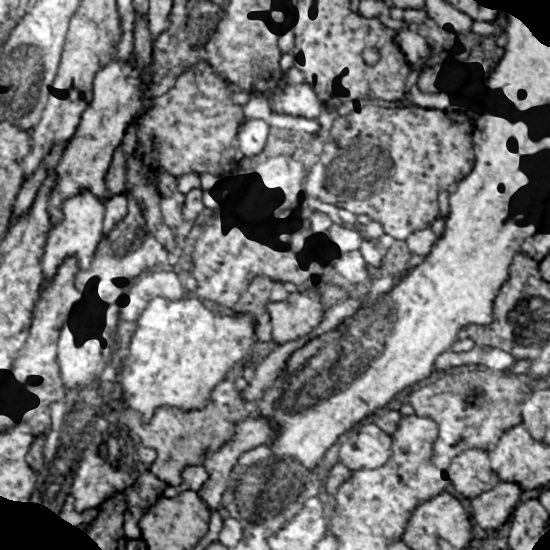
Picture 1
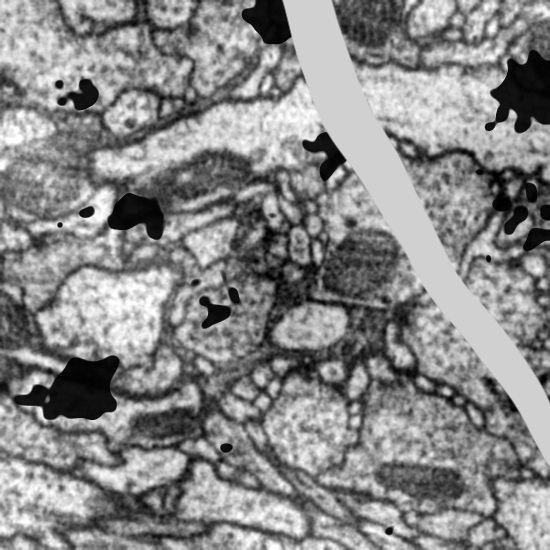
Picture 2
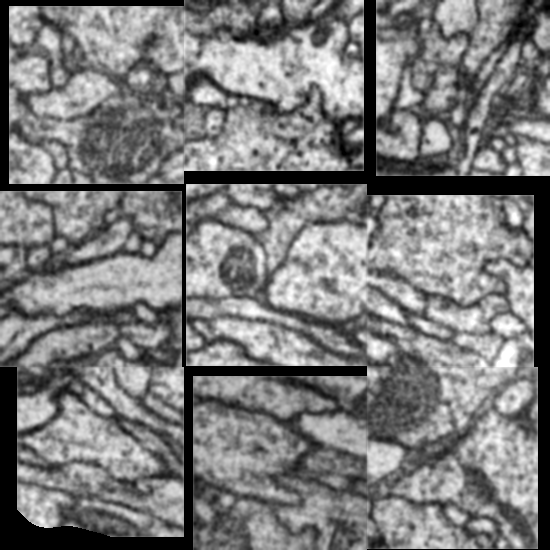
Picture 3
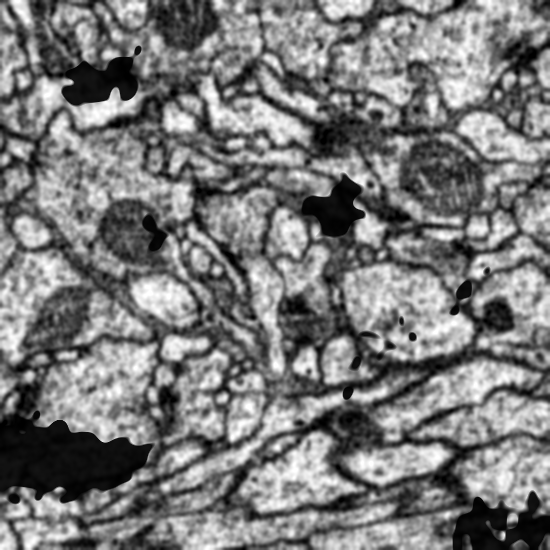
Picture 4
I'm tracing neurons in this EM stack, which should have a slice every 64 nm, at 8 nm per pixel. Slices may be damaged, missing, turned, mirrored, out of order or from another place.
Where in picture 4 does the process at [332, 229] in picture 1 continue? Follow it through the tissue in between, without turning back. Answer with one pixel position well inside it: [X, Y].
[198, 259]

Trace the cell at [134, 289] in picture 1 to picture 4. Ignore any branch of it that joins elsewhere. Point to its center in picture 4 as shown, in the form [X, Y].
[340, 365]

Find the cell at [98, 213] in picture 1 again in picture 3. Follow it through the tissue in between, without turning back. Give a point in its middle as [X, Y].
[360, 437]

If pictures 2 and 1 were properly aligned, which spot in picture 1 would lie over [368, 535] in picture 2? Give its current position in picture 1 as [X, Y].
[137, 20]

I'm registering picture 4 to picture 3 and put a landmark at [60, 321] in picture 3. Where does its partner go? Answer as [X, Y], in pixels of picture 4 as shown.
[315, 165]

